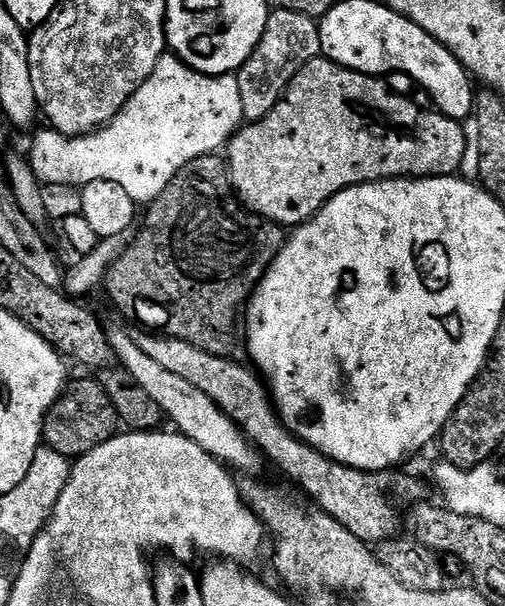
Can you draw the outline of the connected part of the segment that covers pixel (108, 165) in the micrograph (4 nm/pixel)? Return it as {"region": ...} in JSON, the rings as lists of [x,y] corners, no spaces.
{"region":[[[163,54],[158,59],[156,70],[147,80],[144,81],[140,87],[134,91],[134,96],[130,101],[114,115],[113,120],[109,124],[101,127],[96,132],[87,132],[85,136],[66,136],[63,132],[56,132],[53,130],[45,130],[34,140],[34,145],[30,148],[28,159],[32,170],[36,174],[36,178],[41,180],[43,185],[55,183],[59,186],[68,186],[81,189],[82,185],[88,182],[116,182],[116,186],[124,186],[124,190],[128,194],[128,198],[134,200],[135,205],[149,206],[154,203],[155,198],[166,191],[166,188],[172,182],[172,178],[176,178],[176,174],[184,166],[188,166],[188,162],[192,162],[201,156],[208,156],[217,153],[229,141],[230,137],[238,131],[240,125],[243,123],[244,117],[242,114],[242,107],[240,106],[240,86],[238,85],[237,75],[231,74],[229,76],[205,76],[202,72],[197,72],[189,68],[183,60],[178,59],[173,54]]]}

